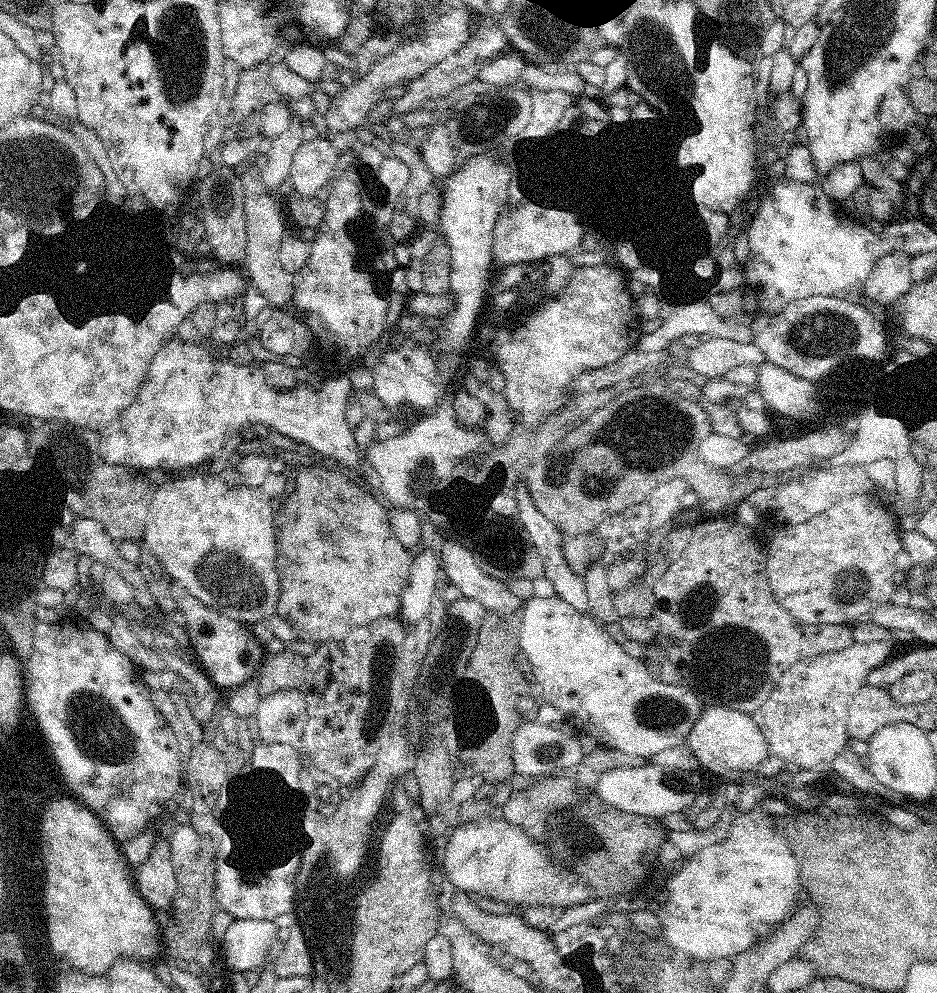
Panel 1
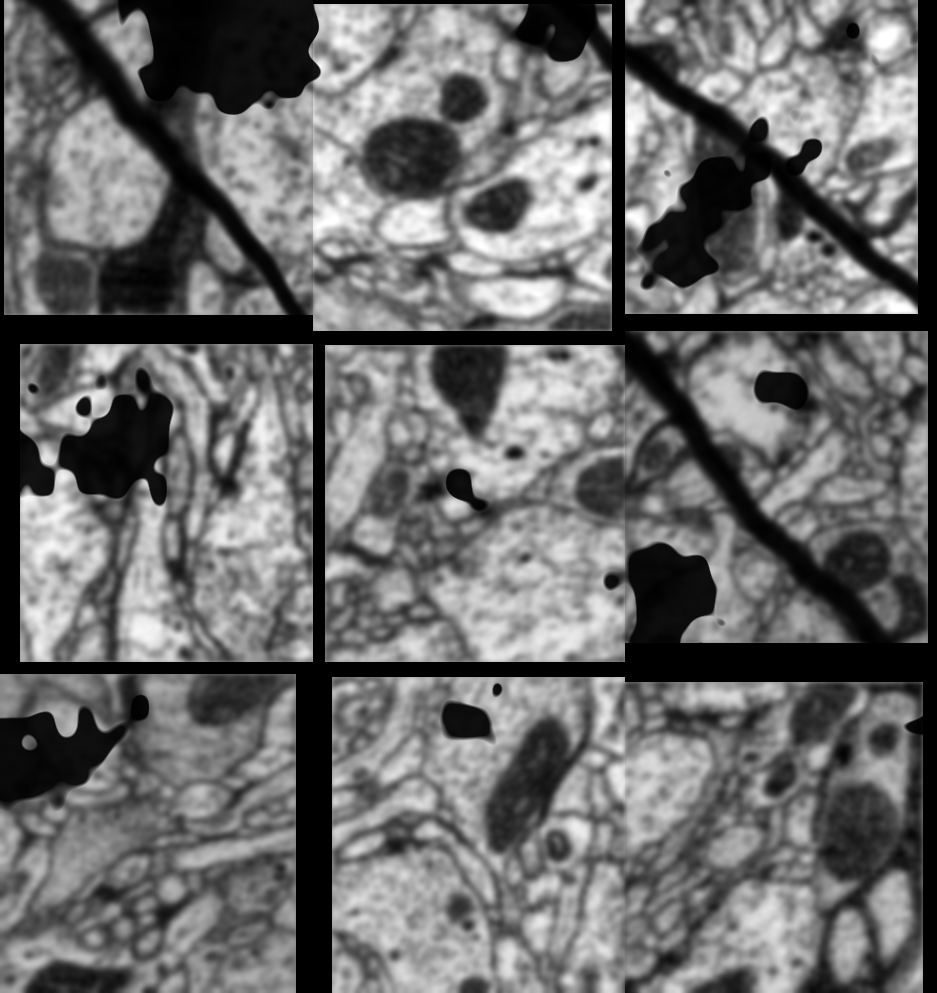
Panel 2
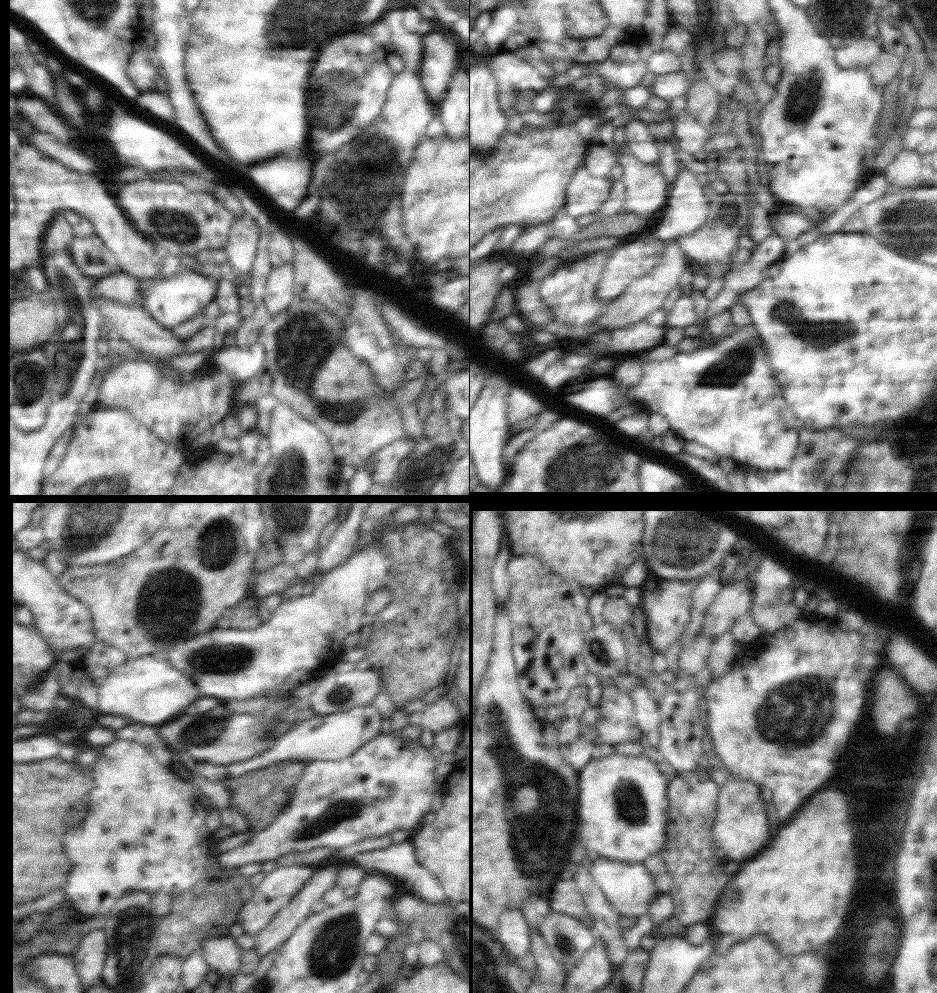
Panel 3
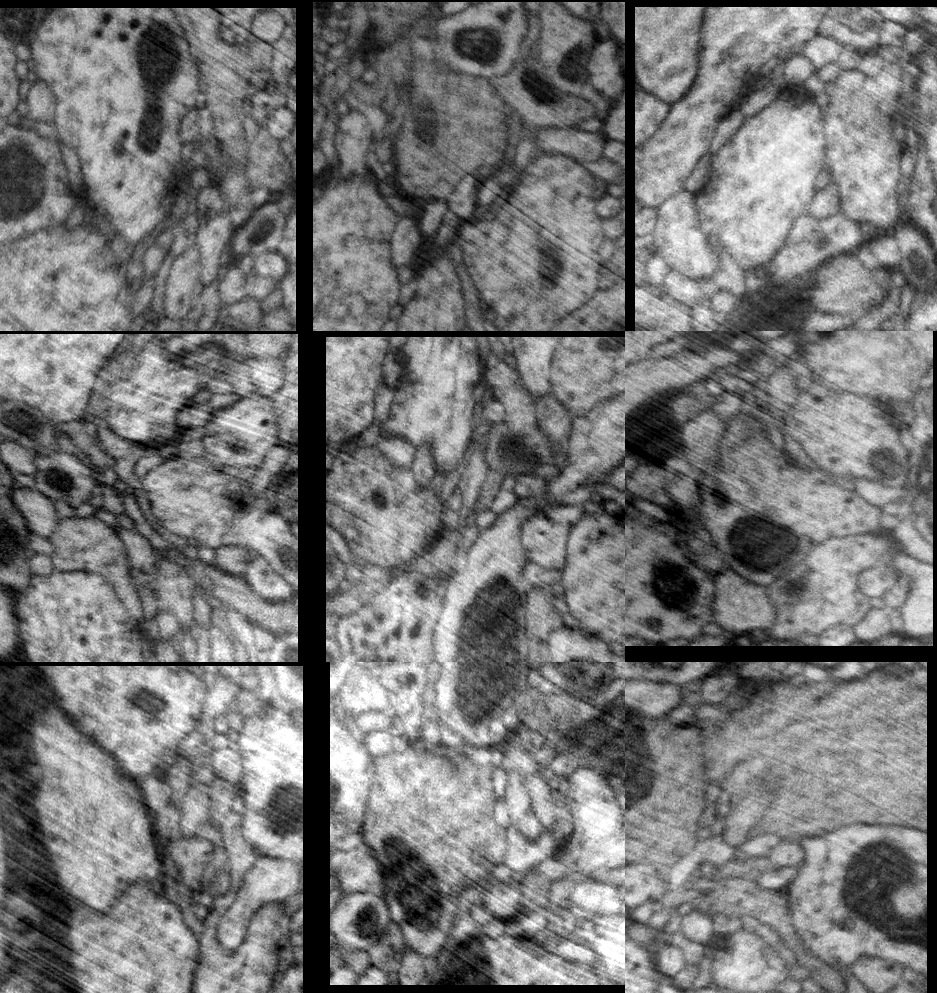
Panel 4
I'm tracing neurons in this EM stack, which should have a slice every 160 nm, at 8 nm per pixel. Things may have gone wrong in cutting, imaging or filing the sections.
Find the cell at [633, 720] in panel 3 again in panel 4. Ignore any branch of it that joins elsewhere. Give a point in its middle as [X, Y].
[359, 692]

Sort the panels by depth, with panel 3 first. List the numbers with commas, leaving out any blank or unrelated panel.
3, 1, 2, 4

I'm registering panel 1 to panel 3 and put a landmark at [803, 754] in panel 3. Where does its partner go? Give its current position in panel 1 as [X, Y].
[100, 771]

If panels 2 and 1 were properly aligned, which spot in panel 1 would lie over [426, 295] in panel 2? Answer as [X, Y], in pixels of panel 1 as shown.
[694, 800]

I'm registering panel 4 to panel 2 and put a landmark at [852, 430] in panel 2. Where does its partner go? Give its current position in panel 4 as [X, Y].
[666, 213]

